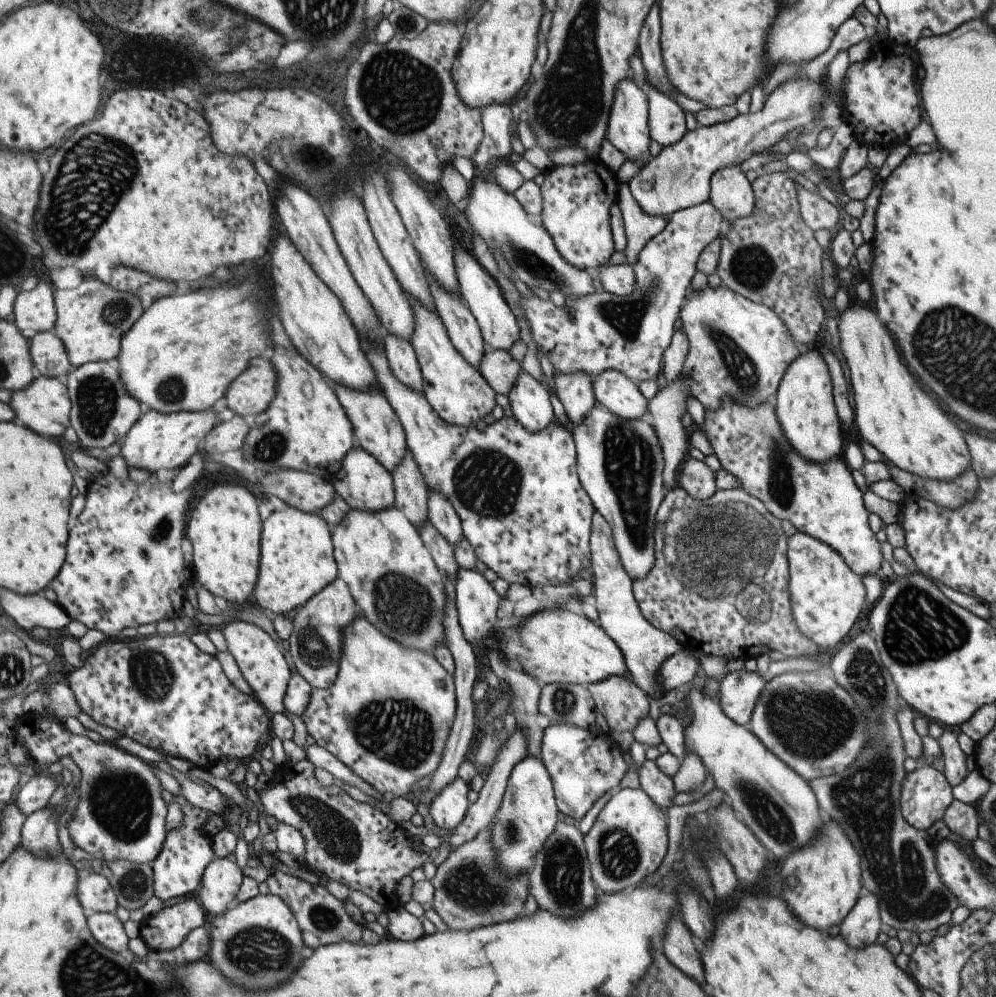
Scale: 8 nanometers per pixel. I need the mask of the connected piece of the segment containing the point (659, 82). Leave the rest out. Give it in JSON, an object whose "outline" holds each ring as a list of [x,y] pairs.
{"outline":[[[655,2],[650,6],[645,20],[639,29],[636,44],[640,52],[640,60],[645,74],[650,81],[650,85],[657,87],[662,93],[668,94],[669,91],[677,91],[672,88],[670,80],[666,76],[665,66],[660,52],[660,24],[657,19],[658,12]]]}

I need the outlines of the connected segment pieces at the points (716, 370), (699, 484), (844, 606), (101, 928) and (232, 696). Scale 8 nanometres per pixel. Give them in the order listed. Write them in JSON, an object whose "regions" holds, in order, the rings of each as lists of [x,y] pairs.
{"regions":[[[[723,284],[715,288],[705,285],[701,290],[686,291],[678,317],[688,347],[682,366],[686,371],[684,384],[703,408],[716,409],[722,394],[736,398],[746,407],[761,401],[774,404],[785,369],[803,348],[793,342],[772,310],[752,303]]],[[[684,458],[676,476],[677,484],[697,501],[709,498],[716,488],[714,472],[703,461]]],[[[799,531],[786,539],[786,559],[788,562],[790,609],[797,628],[819,648],[823,650],[835,648],[836,644],[843,640],[849,632],[863,608],[866,592],[860,576],[845,564],[843,557],[833,547]]],[[[99,913],[89,918],[89,926],[93,926],[93,936],[107,948],[115,952],[125,953],[129,948],[129,936],[117,915]]],[[[154,633],[143,639],[129,640],[129,642],[102,642],[92,651],[91,656],[85,656],[85,664],[80,669],[75,669],[69,676],[69,686],[73,689],[73,692],[77,695],[77,700],[83,708],[85,714],[89,715],[93,720],[108,725],[116,730],[121,736],[127,736],[131,739],[153,748],[155,751],[168,756],[177,756],[183,759],[189,760],[193,765],[201,767],[204,770],[213,768],[221,758],[227,758],[229,760],[236,761],[248,761],[251,760],[251,756],[257,752],[259,744],[263,742],[263,736],[269,734],[269,728],[271,728],[271,720],[269,720],[269,714],[265,710],[265,705],[259,700],[255,700],[255,697],[247,696],[243,694],[241,690],[237,690],[233,686],[233,682],[227,678],[223,666],[219,664],[219,660],[213,655],[201,652],[193,642],[189,639],[189,636],[184,636],[183,633],[175,633],[174,635],[162,635],[161,633]]]]}

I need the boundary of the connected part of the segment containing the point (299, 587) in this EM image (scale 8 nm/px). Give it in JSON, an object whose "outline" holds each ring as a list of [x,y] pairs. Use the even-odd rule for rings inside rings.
{"outline":[[[287,507],[285,511],[274,511],[265,519],[262,538],[260,578],[254,598],[260,609],[270,616],[292,615],[340,576],[334,555],[333,528],[320,514]]]}

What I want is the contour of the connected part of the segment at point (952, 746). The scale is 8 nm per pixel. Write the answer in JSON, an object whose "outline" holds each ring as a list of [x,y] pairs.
{"outline":[[[944,728],[942,734],[936,739],[940,748],[940,755],[943,757],[943,776],[953,788],[967,774],[966,755],[959,749],[955,734],[948,728]]]}

